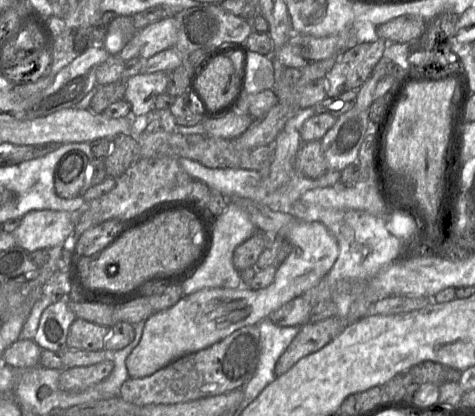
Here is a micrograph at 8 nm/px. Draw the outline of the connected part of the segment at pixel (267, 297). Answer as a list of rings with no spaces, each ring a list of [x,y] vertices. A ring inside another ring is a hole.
[[[250,198],[228,200],[235,201],[248,214],[257,230],[263,232],[268,239],[287,239],[291,244],[290,254],[276,269],[274,281],[264,289],[253,290],[244,286],[236,289],[204,288],[190,295],[183,295],[170,308],[148,317],[144,321],[144,329],[138,345],[126,359],[129,377],[148,377],[181,357],[212,346],[242,327],[258,325],[263,319],[268,318],[273,311],[316,286],[333,267],[339,254],[339,246],[334,235],[323,223],[319,221],[308,222],[297,219],[289,213],[273,211],[267,205]]]

